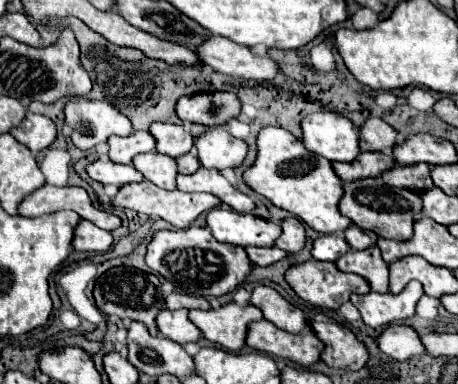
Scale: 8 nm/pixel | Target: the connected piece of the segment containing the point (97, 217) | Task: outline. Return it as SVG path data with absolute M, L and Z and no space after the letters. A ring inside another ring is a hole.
M46 184L44 188L38 188L36 192L32 192L32 196L26 196L20 202L18 214L26 218L38 218L58 210L74 210L82 220L88 220L102 230L114 230L120 226L120 218L116 214L94 208L86 190L74 186L58 188Z

